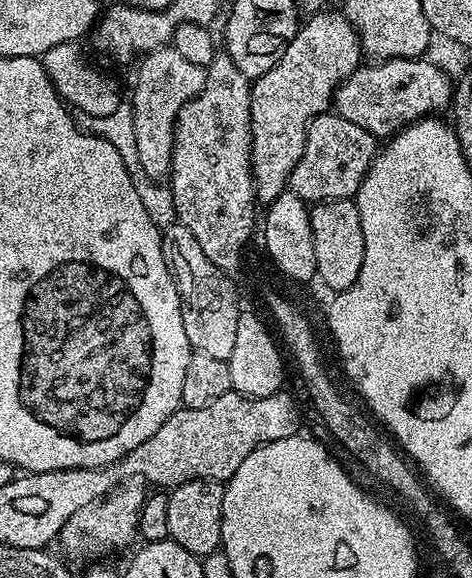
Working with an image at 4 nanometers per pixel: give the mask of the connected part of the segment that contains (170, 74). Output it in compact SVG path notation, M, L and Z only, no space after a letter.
M164 46L148 52L138 61L135 93L129 97L133 110L134 134L137 138L139 166L152 178L163 178L171 171L171 151L175 137L177 114L195 96L202 94L206 69L187 61L173 46Z

